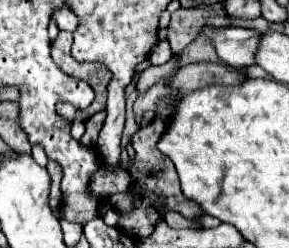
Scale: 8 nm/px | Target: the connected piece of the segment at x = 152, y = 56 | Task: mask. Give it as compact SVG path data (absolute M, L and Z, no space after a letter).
M157 41L153 47L151 47L151 53L147 57L147 61L151 65L163 65L171 59L171 47L167 41Z

